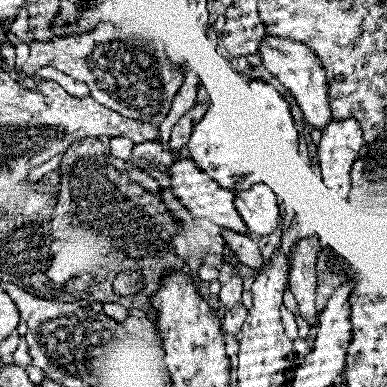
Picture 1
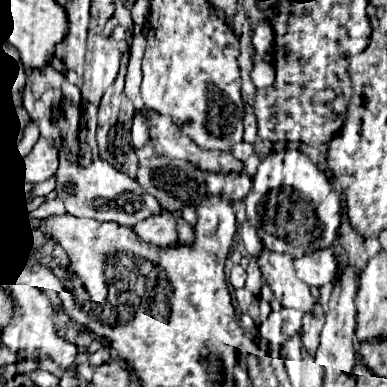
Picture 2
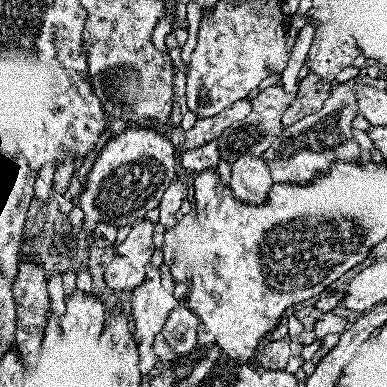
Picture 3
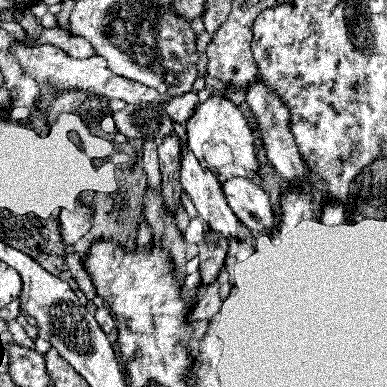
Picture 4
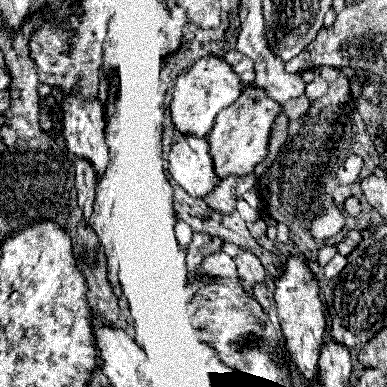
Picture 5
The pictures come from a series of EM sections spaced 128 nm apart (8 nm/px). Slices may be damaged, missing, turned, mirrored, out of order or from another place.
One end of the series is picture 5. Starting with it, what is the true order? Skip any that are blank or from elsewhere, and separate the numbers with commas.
5, 1, 4, 2, 3

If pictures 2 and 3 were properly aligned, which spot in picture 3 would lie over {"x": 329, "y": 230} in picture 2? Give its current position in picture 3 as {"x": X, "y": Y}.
{"x": 106, "y": 192}

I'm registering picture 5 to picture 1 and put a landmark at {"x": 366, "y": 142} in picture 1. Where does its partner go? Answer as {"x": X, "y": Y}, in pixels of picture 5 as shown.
{"x": 68, "y": 152}

